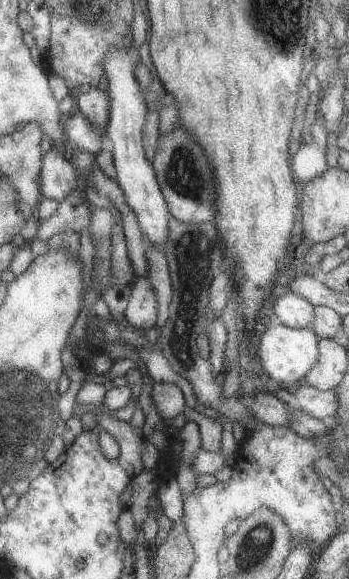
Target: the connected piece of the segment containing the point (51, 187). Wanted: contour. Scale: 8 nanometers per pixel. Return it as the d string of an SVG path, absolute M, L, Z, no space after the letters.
M53 147L43 149L41 177L39 177L41 199L53 199L61 203L69 195L69 191L75 189L75 183L77 183L75 177L77 173L71 167L67 155L55 151Z

